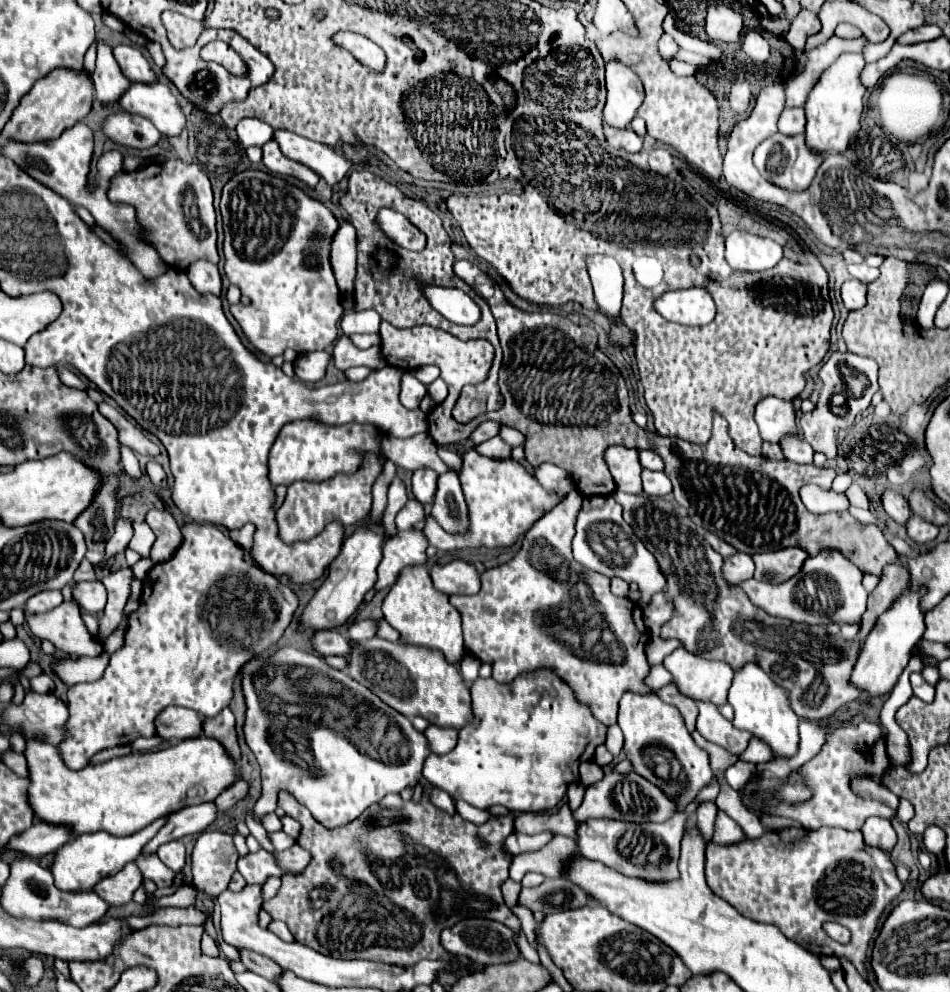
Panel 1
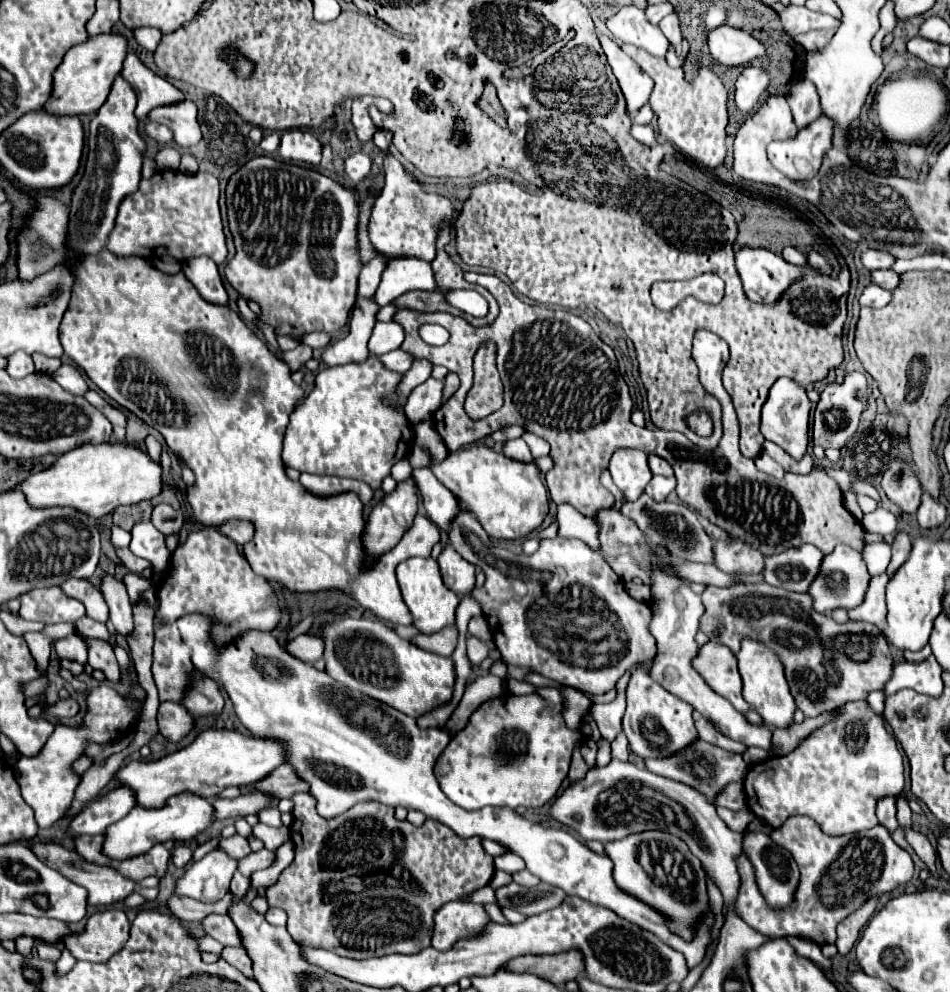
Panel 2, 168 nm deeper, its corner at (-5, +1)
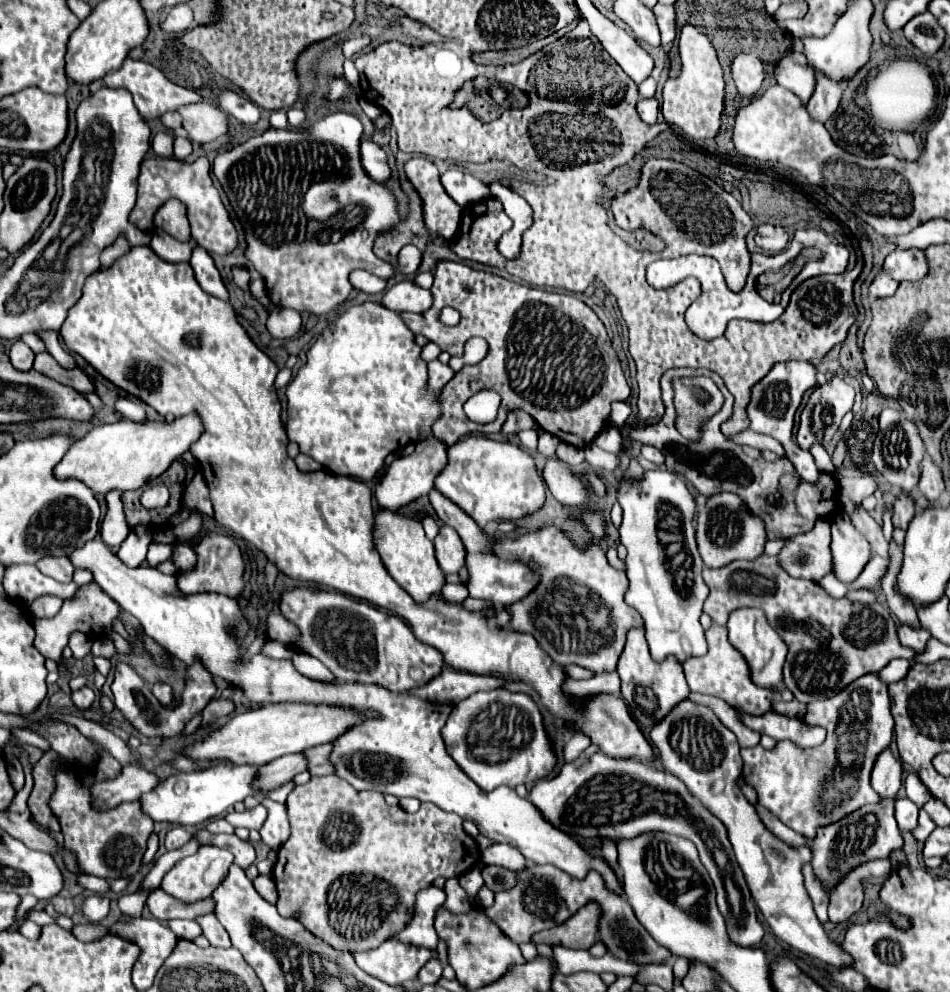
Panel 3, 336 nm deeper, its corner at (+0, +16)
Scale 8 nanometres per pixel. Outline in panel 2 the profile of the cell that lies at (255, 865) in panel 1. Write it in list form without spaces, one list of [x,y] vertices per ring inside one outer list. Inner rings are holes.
[[[233,835],[233,837],[221,839],[219,847],[221,847],[231,859],[241,859],[243,855],[249,855],[249,853],[251,853],[247,839],[241,837],[241,835]]]

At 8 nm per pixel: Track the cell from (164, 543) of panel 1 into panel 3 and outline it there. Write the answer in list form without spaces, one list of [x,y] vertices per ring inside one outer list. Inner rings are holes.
[[[156,484],[156,486],[150,486],[144,490],[142,494],[142,506],[144,508],[164,508],[168,506],[168,488],[162,486],[162,484]]]

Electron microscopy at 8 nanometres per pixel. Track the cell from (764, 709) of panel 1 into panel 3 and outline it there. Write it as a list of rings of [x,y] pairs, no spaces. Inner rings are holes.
[[[740,608],[734,610],[728,618],[728,636],[730,636],[730,644],[744,656],[744,660],[748,662],[748,668],[752,672],[752,680],[754,684],[760,684],[762,688],[770,688],[770,690],[778,690],[780,682],[782,682],[782,666],[786,660],[786,644],[784,640],[772,630],[772,626],[766,622],[766,616],[762,610],[758,608]]]

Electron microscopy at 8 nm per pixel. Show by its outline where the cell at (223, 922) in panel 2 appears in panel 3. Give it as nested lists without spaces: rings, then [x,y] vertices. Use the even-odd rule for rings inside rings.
[[[160,888],[148,896],[146,906],[152,912],[152,916],[160,922],[168,922],[174,918],[196,920],[198,916],[202,916],[202,912],[214,914],[214,898],[198,900],[198,904],[182,904],[182,900],[174,900],[170,894],[162,892]]]

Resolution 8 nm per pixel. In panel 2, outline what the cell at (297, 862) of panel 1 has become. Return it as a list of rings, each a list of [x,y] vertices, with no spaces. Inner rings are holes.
[[[261,849],[261,851],[257,851],[257,853],[249,853],[247,857],[239,859],[239,861],[237,861],[237,871],[239,871],[241,875],[245,875],[247,879],[251,879],[251,875],[253,875],[255,871],[269,867],[269,865],[273,863],[273,859],[275,859],[275,853],[273,853],[273,851]]]

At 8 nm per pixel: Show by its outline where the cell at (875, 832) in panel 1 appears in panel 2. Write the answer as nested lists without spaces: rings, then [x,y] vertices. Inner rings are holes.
[[[895,795],[879,797],[879,801],[877,801],[877,817],[879,817],[879,823],[881,823],[883,827],[887,827],[889,831],[895,831],[895,829],[899,827],[897,819],[895,819],[895,813],[897,813],[895,801],[897,801]]]

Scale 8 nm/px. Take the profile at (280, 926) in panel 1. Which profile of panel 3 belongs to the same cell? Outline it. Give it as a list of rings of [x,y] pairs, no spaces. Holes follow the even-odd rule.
[[[258,876],[254,880],[254,888],[258,890],[258,894],[262,894],[262,898],[266,898],[270,904],[276,904],[276,884],[272,880],[272,876]]]

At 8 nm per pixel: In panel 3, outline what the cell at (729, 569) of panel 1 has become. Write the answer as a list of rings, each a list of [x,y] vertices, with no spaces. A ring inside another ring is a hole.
[[[716,494],[696,514],[698,552],[708,568],[722,568],[734,560],[754,560],[764,552],[766,530],[764,522],[752,516],[736,494]]]

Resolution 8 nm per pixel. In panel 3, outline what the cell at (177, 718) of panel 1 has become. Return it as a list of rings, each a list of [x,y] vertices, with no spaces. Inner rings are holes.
[[[156,682],[156,684],[152,686],[152,692],[154,692],[154,696],[158,698],[158,702],[164,704],[164,706],[170,706],[172,700],[174,700],[174,696],[172,696],[172,688],[170,688],[168,684]]]

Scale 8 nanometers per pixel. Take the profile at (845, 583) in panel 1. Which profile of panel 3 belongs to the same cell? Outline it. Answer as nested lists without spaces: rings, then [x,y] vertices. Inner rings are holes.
[[[838,514],[832,518],[832,560],[834,560],[834,576],[848,584],[858,578],[866,562],[870,560],[870,544],[866,538],[856,532],[846,514]]]

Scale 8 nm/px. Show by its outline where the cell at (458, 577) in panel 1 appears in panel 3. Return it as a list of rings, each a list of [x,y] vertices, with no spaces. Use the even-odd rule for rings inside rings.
[[[450,526],[440,528],[438,536],[434,538],[434,548],[436,548],[436,560],[444,570],[444,574],[460,572],[460,568],[464,566],[466,550],[460,536]]]

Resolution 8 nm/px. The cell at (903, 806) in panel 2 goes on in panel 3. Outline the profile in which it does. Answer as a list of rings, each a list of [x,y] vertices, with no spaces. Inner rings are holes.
[[[896,798],[894,816],[902,832],[910,832],[918,820],[918,806],[908,798]]]

